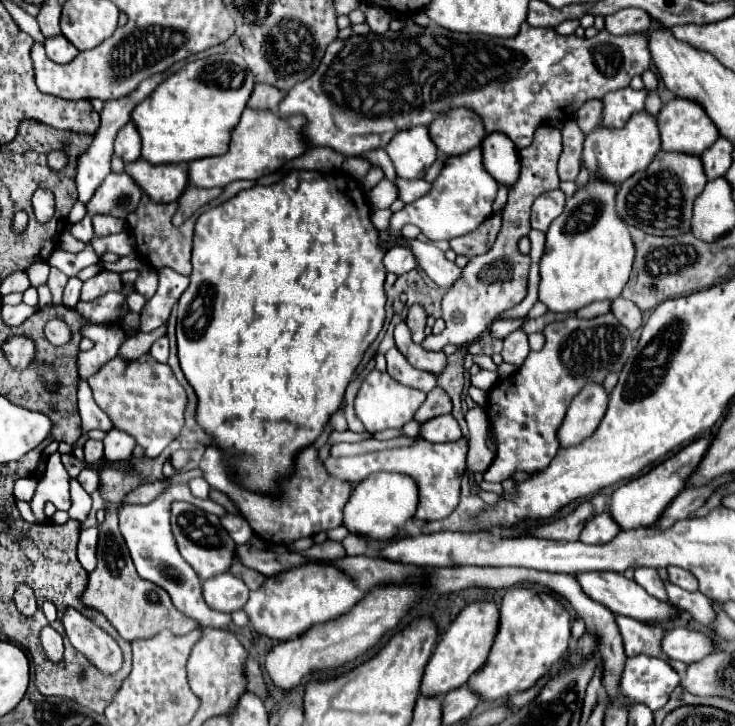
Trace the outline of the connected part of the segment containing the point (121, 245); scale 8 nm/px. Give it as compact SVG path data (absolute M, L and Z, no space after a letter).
M127 231L123 233L117 233L117 235L107 235L107 237L97 237L91 241L97 255L101 255L103 251L113 251L117 255L129 255L133 251L133 245L131 245L131 237Z

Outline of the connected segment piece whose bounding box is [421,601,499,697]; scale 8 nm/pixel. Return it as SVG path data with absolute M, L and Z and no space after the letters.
M473 601L469 603L457 619L451 623L451 627L443 633L439 639L427 667L425 677L421 681L421 693L423 695L437 695L443 697L447 691L461 687L467 683L467 679L485 663L489 649L495 641L499 629L499 607L493 601Z

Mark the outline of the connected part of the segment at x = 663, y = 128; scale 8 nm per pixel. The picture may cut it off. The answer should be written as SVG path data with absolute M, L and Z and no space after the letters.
M675 97L663 105L657 119L663 151L701 155L719 137L715 123L697 101Z

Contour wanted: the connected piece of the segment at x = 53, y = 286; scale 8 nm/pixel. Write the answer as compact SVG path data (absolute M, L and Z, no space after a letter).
M51 267L47 285L49 285L49 290L51 291L51 295L53 295L53 303L55 303L55 305L61 305L61 295L63 295L63 289L65 289L65 285L67 285L67 275L61 273L59 269Z

